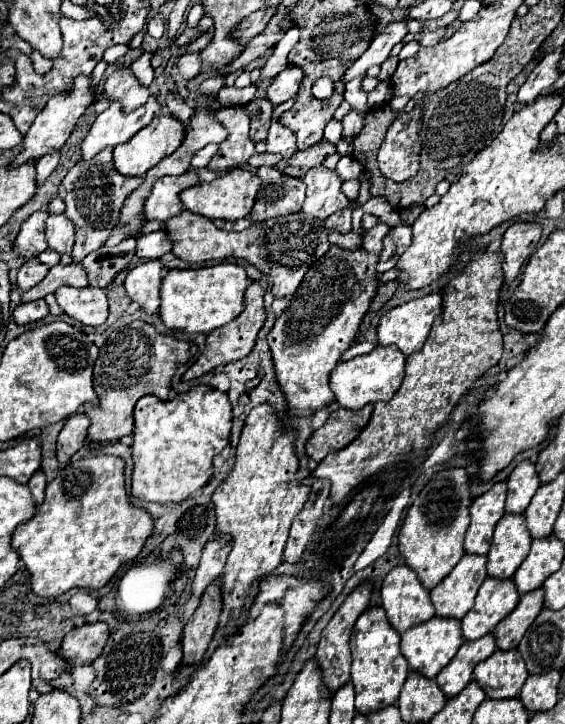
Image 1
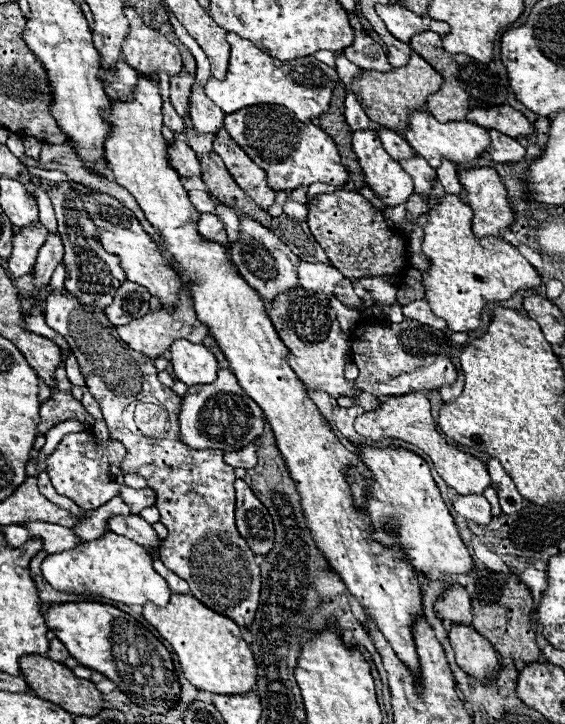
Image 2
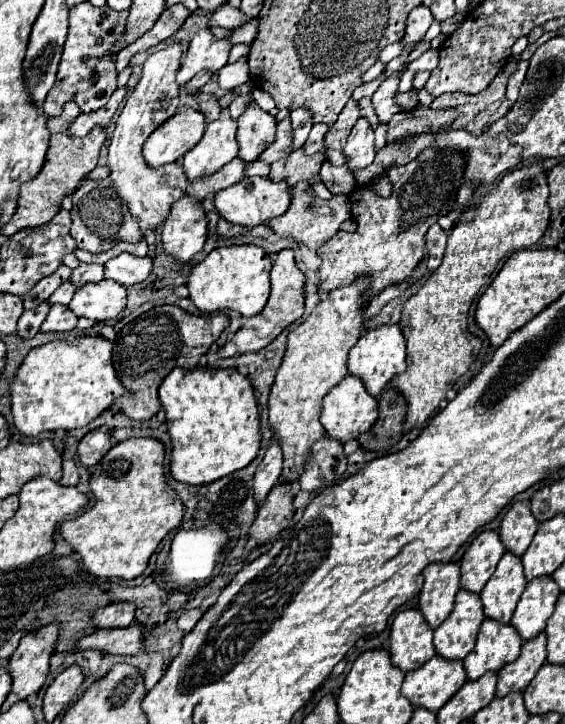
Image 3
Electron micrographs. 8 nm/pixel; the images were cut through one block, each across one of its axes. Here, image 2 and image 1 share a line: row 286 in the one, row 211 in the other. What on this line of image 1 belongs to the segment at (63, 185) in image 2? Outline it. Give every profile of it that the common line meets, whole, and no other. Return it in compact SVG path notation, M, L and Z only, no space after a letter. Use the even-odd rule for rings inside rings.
M104 148L92 160L82 160L76 164L60 184L60 198L66 202L66 216L76 226L76 244L72 250L74 262L82 262L90 252L104 246L106 238L110 236L116 216L120 216L120 208L128 194L138 188L140 176L120 176L112 162L112 148Z

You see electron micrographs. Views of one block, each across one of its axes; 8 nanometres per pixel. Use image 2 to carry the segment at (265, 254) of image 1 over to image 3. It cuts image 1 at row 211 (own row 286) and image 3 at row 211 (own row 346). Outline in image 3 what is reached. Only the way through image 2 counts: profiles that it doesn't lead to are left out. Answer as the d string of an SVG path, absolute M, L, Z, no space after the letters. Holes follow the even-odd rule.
M170 44L164 50L154 52L144 62L142 78L120 112L120 118L116 122L116 130L108 148L108 166L112 168L110 180L114 182L118 196L128 202L130 212L138 218L142 232L162 224L168 218L172 204L186 194L186 186L188 186L188 178L180 164L164 164L160 168L150 168L142 156L142 146L146 138L160 124L164 124L168 118L172 118L178 112L180 88L176 84L176 72L182 66L180 60L182 60L180 44Z

